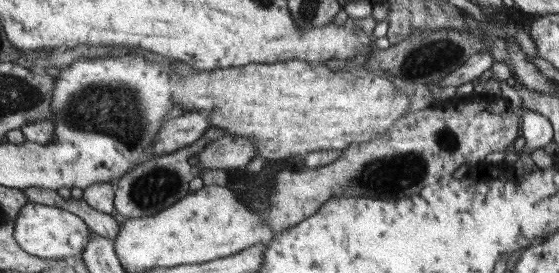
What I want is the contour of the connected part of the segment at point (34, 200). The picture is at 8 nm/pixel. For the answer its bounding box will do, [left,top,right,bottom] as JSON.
[23,188,119,242]

